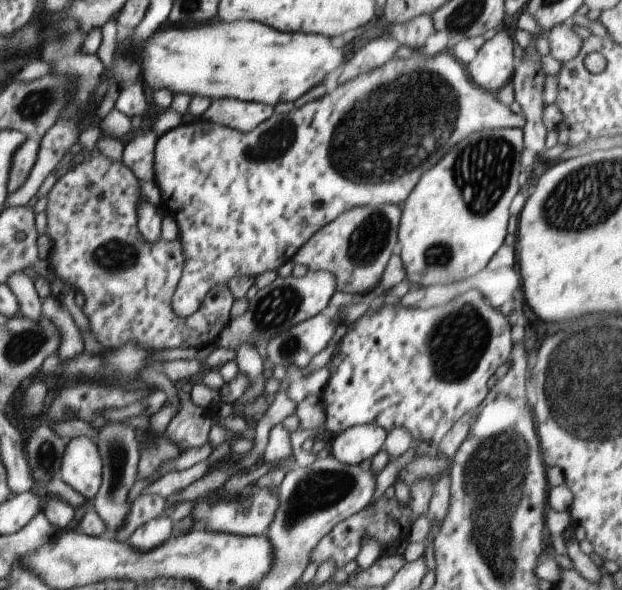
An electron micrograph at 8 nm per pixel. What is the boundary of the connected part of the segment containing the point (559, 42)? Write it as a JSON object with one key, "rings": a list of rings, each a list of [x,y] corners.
{"rings":[[[570,21],[554,26],[546,36],[550,43],[551,56],[560,63],[568,63],[578,57],[583,41],[574,33]]]}

